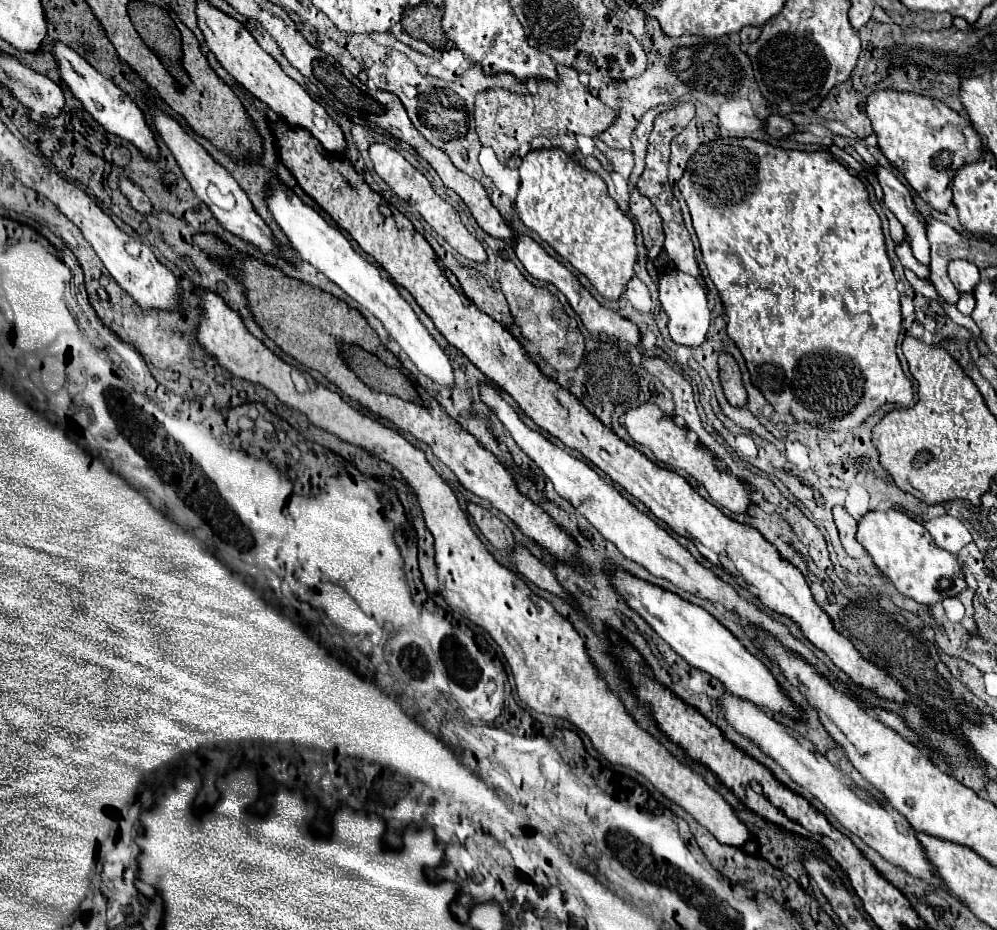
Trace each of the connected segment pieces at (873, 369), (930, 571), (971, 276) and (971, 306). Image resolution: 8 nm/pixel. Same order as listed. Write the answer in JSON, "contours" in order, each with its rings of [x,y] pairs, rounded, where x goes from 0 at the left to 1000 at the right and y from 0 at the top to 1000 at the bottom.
{"contours":[[[[721,148],[717,153],[705,155],[697,168],[691,172],[685,191],[681,194],[681,204],[691,222],[695,245],[699,249],[705,282],[711,290],[711,299],[715,301],[727,338],[729,338],[729,361],[743,376],[749,396],[753,400],[755,413],[763,419],[767,430],[783,445],[793,445],[799,454],[809,454],[817,460],[829,460],[838,465],[852,465],[862,460],[872,452],[882,439],[892,432],[900,432],[900,437],[912,437],[916,430],[916,415],[912,406],[906,402],[902,385],[900,385],[900,363],[904,357],[904,316],[900,312],[900,299],[896,295],[896,286],[892,282],[888,269],[888,256],[884,247],[884,237],[876,222],[872,219],[872,209],[866,196],[852,187],[852,183],[842,176],[831,163],[801,163],[801,161],[785,161],[767,153],[759,153],[753,148]]],[[[876,548],[862,559],[860,583],[874,596],[878,609],[902,639],[934,652],[968,634],[968,617],[956,596],[936,583],[932,570],[902,548]]],[[[956,280],[952,282],[952,299],[962,314],[974,314],[982,301],[982,288],[976,282]]],[[[964,315],[959,327],[960,333],[968,340],[974,340],[978,333],[978,320],[975,315]]]]}

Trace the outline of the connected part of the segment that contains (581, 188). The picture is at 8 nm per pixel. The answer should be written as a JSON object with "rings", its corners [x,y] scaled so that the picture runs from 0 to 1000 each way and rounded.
{"rings":[[[559,159],[533,161],[523,172],[521,187],[523,200],[517,224],[525,241],[589,297],[607,323],[619,323],[633,301],[635,284],[639,282],[637,247],[635,239],[609,209],[607,196]]]}

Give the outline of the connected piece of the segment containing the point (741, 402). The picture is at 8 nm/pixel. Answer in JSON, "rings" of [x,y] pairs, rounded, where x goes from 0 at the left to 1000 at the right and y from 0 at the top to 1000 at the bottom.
{"rings":[[[723,381],[723,385],[721,385],[721,406],[723,406],[723,415],[725,415],[725,422],[731,430],[731,434],[737,437],[737,439],[749,437],[749,419],[743,411],[743,400],[741,400],[741,394],[735,387],[735,383]]]}

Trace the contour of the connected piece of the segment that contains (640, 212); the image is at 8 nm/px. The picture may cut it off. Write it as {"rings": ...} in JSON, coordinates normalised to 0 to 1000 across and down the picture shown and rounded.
{"rings":[[[635,204],[633,215],[631,215],[631,224],[633,224],[633,232],[639,237],[639,241],[643,243],[645,249],[645,258],[647,258],[647,267],[651,271],[651,277],[657,280],[659,273],[665,267],[665,247],[663,247],[663,234],[659,230],[659,226],[653,222],[651,213],[643,211],[639,204]]]}

